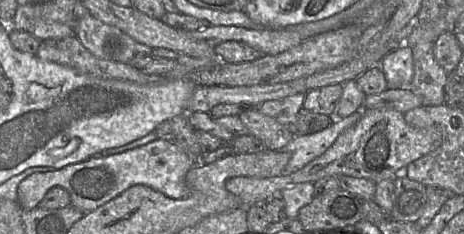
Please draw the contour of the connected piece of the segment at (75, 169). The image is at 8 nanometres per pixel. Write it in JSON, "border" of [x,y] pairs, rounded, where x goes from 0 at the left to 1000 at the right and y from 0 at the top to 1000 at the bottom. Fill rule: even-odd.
{"border":[[[341,590],[263,654],[196,675],[99,739],[71,739],[39,791],[37,855],[52,897],[67,897],[82,885],[112,799],[131,795],[151,829],[153,872],[185,910],[291,791],[313,791],[366,846],[392,850],[407,833],[399,765],[418,705],[420,688],[375,611]]]}

